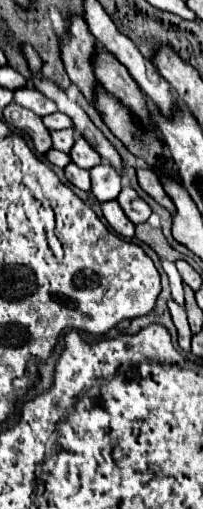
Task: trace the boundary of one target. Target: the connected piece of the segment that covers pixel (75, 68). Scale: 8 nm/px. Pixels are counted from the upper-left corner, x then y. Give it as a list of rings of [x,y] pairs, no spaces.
[[[80,16],[70,18],[70,36],[66,42],[60,42],[62,60],[70,80],[82,90],[84,98],[92,104],[96,94],[98,78],[94,76],[94,56],[96,56],[96,38],[90,34],[88,24]]]

